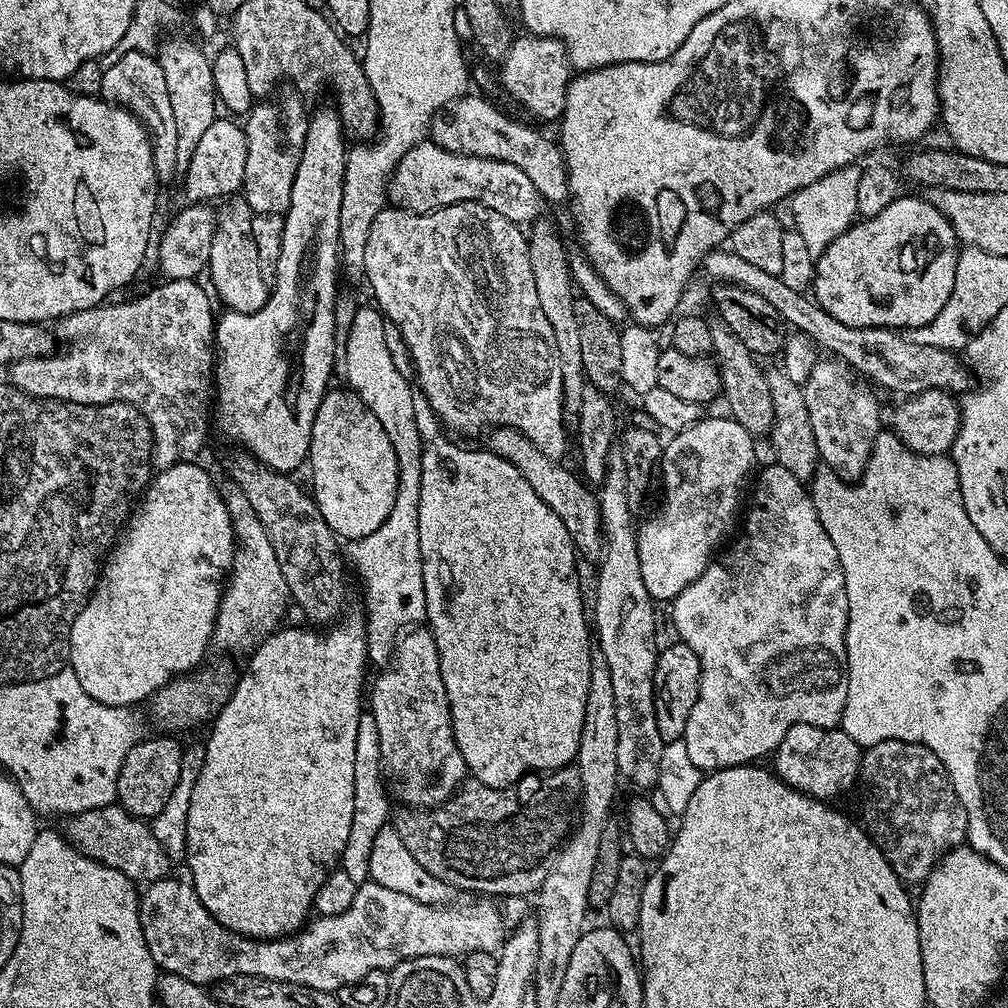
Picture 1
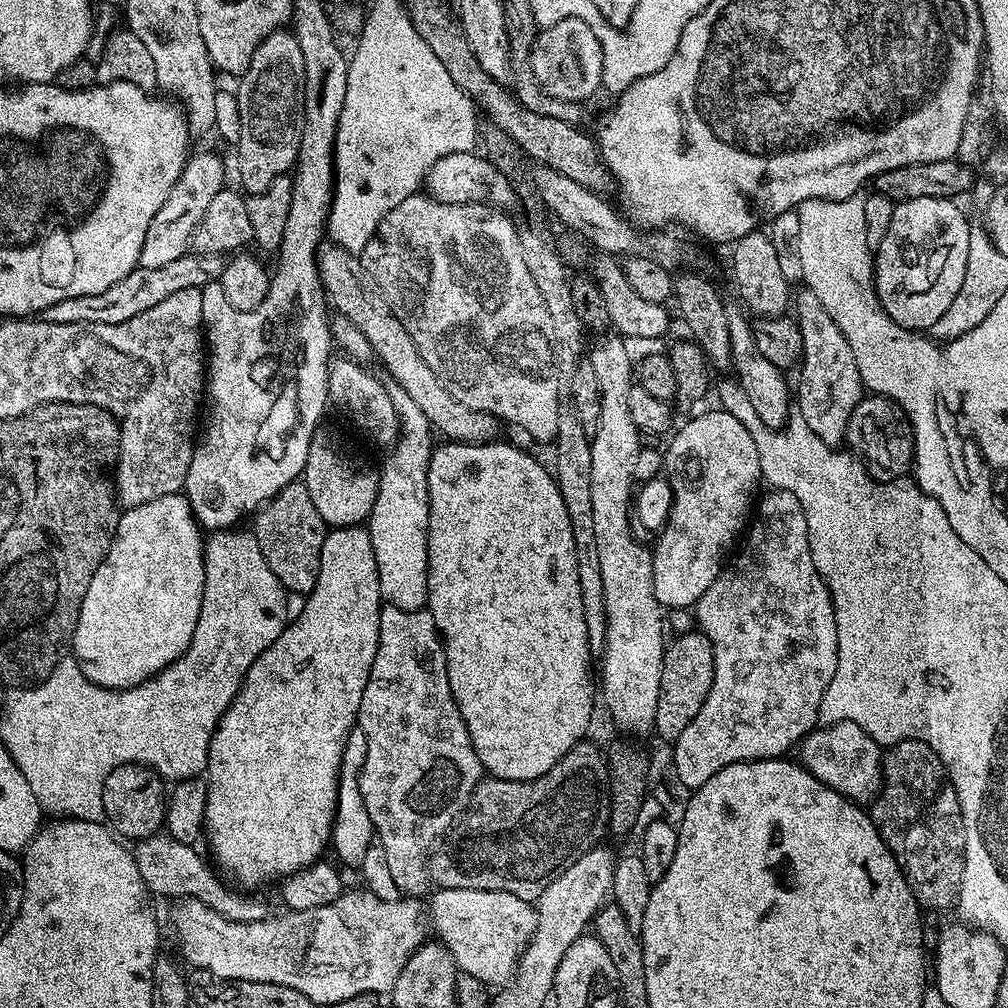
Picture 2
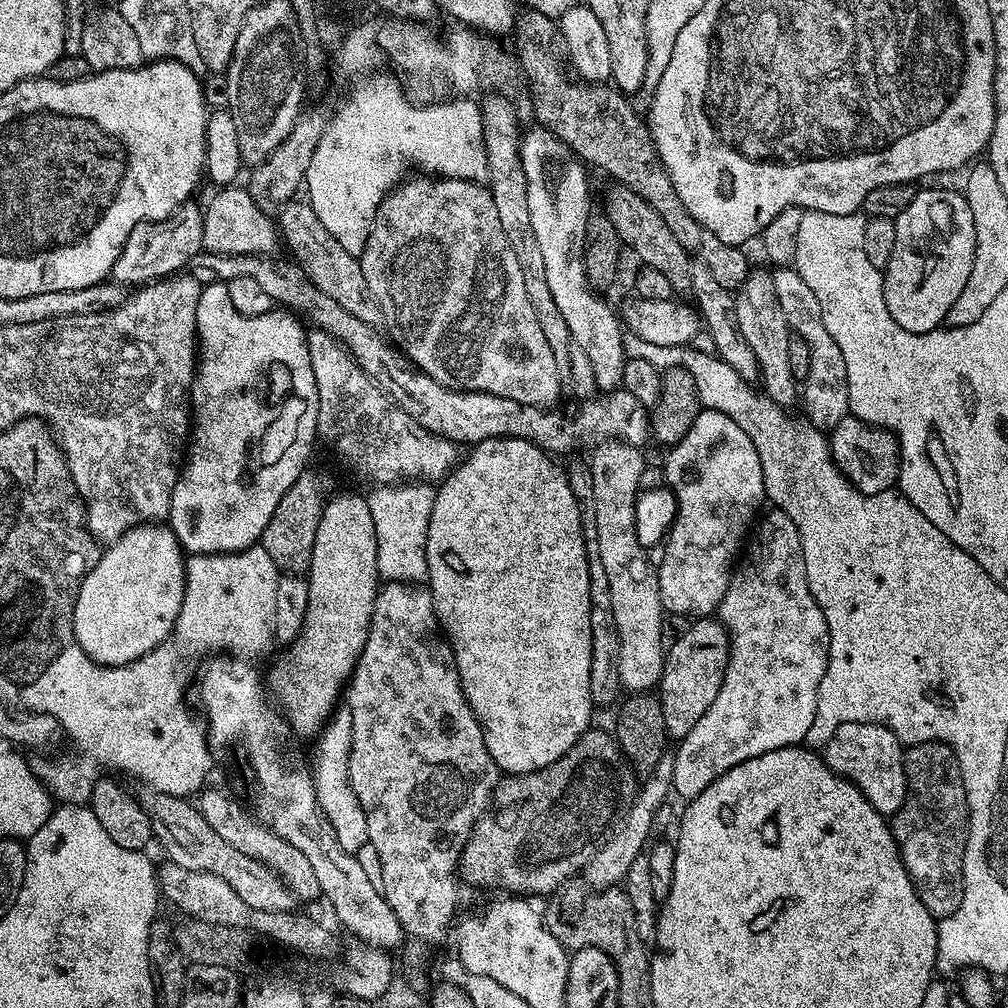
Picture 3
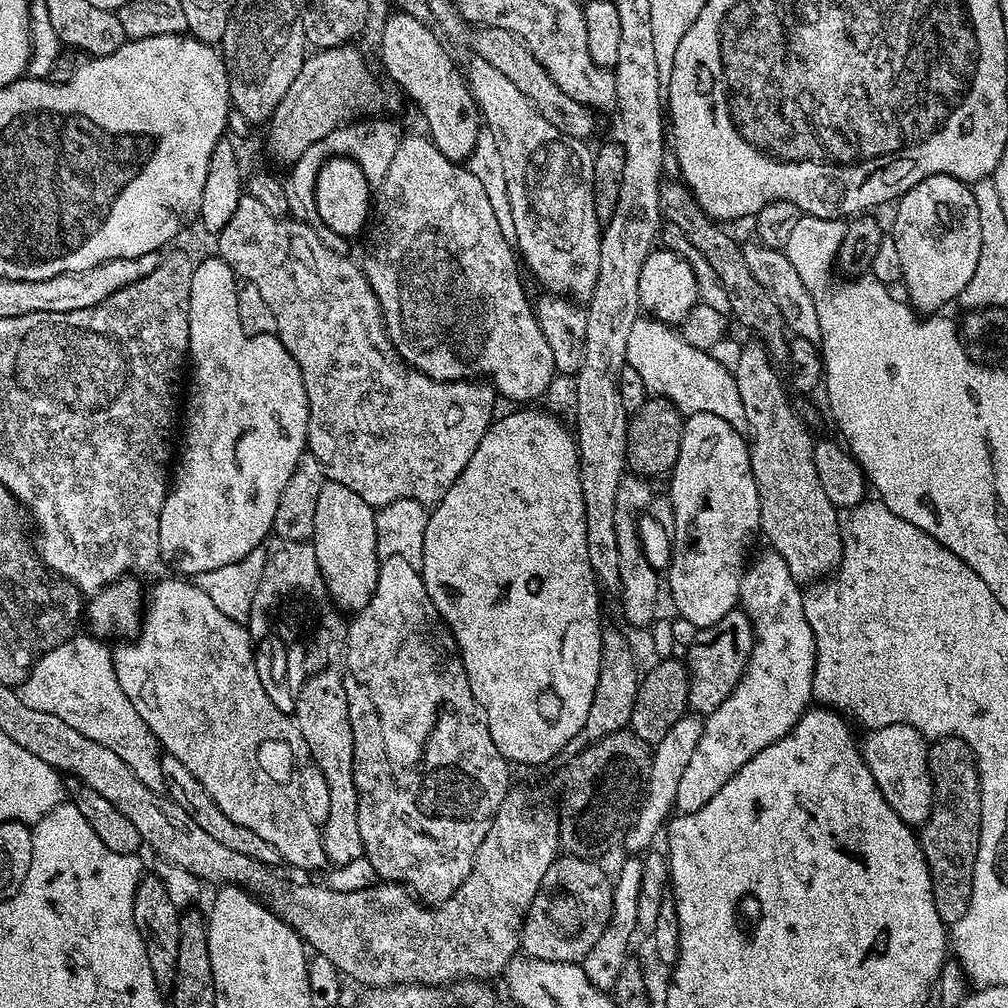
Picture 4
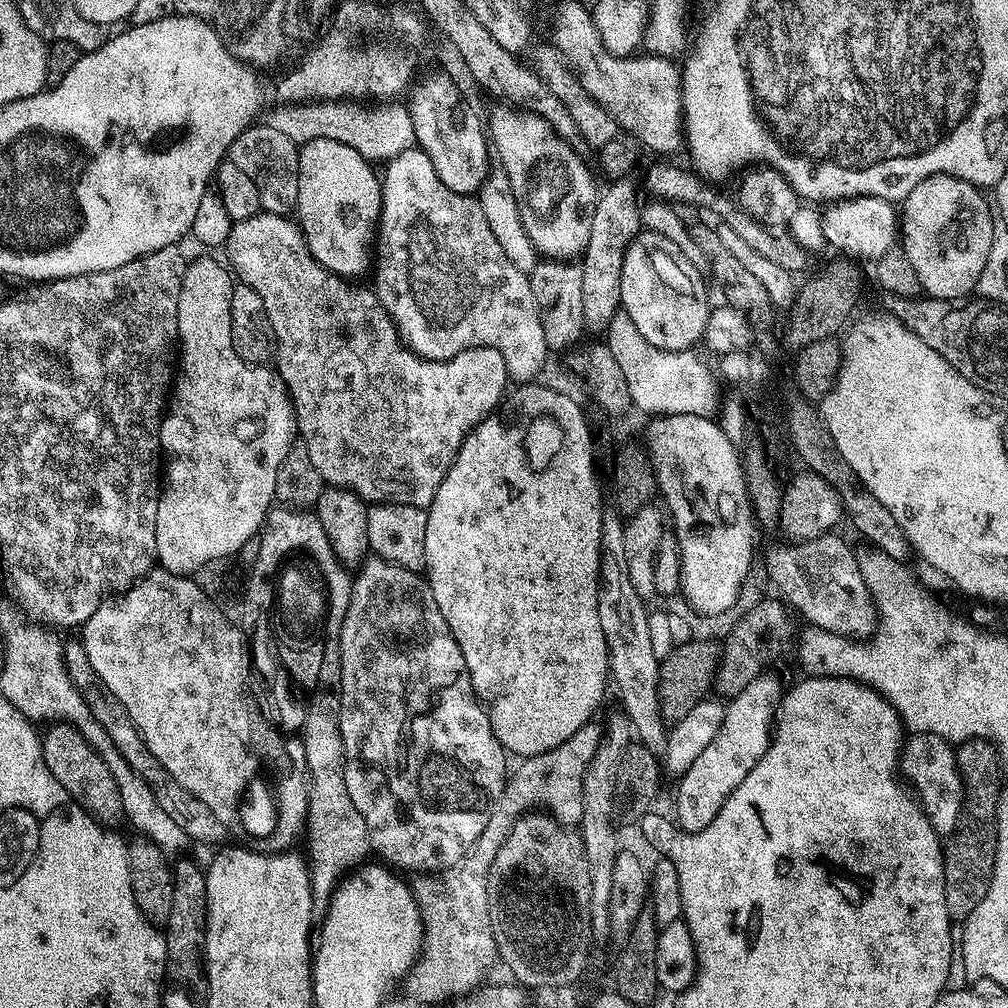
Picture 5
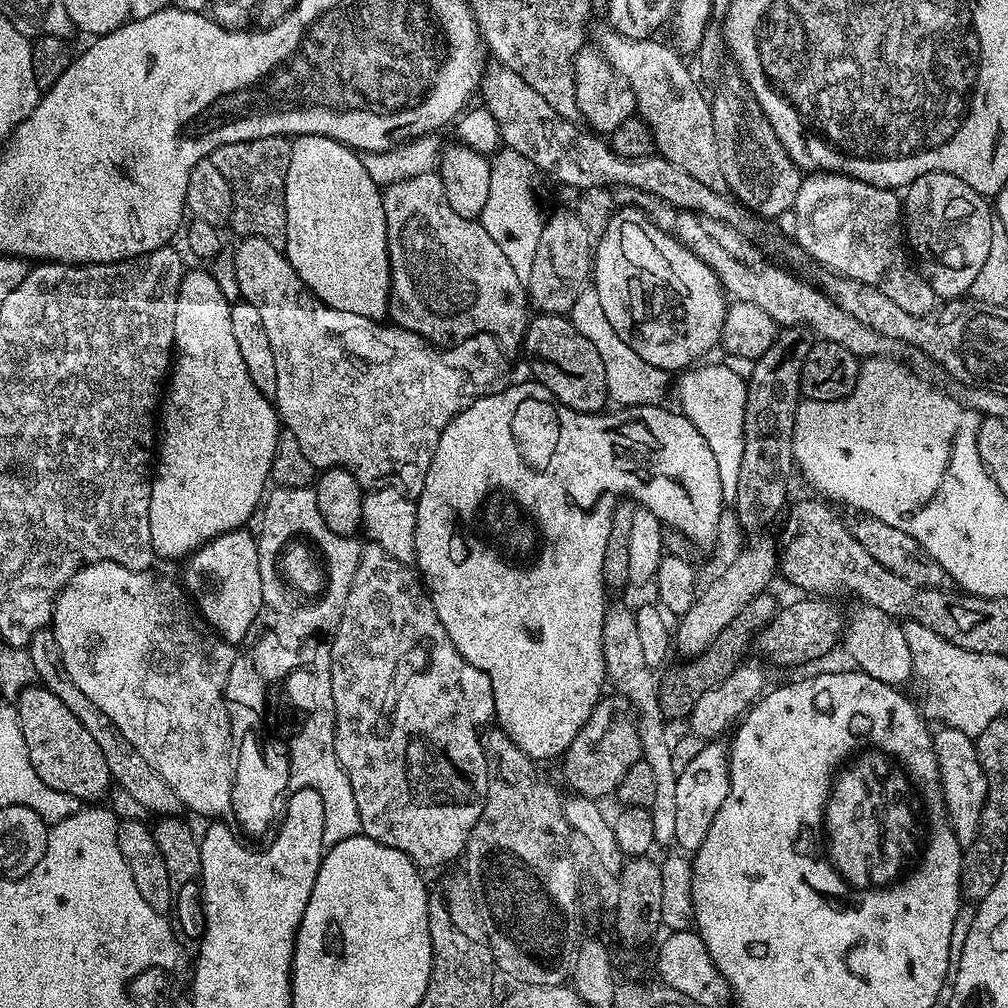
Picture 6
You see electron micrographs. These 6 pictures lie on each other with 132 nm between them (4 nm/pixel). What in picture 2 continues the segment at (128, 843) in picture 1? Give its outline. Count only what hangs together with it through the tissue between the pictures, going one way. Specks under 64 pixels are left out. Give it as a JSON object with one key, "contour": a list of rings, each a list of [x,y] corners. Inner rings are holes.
{"contour":[[[157,834],[139,841],[135,845],[134,855],[149,893],[157,897],[176,896],[197,900],[210,906],[210,910],[218,910],[222,918],[230,918],[234,922],[254,922],[268,918],[270,909],[264,903],[242,896],[244,894],[235,887],[227,888],[219,880],[221,877],[214,871],[213,865],[207,859],[204,861],[194,849],[192,844],[183,844],[167,834]]]}

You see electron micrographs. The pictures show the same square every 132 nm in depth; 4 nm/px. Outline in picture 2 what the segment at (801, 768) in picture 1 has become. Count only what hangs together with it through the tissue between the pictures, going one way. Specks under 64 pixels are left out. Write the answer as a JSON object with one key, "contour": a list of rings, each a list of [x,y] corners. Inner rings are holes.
{"contour":[[[854,722],[817,726],[800,741],[799,752],[799,763],[804,765],[807,772],[853,804],[871,805],[879,794],[884,779],[882,748],[874,742],[874,738],[870,738],[870,734],[866,734],[866,730],[862,730],[862,726]]]}

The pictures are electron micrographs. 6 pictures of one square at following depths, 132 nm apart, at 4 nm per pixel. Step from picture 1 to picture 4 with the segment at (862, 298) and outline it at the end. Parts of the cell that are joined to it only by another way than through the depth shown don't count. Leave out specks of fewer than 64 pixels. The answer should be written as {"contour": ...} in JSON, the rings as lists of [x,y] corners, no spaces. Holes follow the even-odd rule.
{"contour":[[[931,176],[899,197],[896,206],[890,238],[898,246],[902,261],[902,288],[908,291],[907,303],[920,314],[939,313],[951,300],[959,301],[978,267],[982,230],[972,189],[952,176]]]}

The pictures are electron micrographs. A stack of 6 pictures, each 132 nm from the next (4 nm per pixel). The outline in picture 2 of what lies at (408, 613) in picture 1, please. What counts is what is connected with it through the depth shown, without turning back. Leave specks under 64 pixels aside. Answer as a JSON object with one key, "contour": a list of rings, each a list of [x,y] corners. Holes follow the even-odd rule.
{"contour":[[[392,386],[389,387],[388,393],[390,394],[390,402],[394,404],[394,410],[398,416],[400,435],[397,436],[395,444],[391,445],[390,452],[392,452],[392,457],[385,462],[384,469],[382,467],[379,469],[378,498],[374,498],[374,510],[367,518],[366,527],[372,539],[372,545],[374,546],[374,562],[378,562],[378,582],[380,583],[381,597],[388,604],[398,606],[402,610],[418,610],[419,608],[424,608],[428,602],[428,519],[430,518],[428,467],[430,466],[430,458],[432,457],[432,449],[434,447],[434,439],[432,440],[432,436],[434,437],[434,429],[430,421],[426,418],[426,414],[422,414],[422,409],[415,404],[414,398],[410,398],[410,394],[406,394],[406,390]]]}

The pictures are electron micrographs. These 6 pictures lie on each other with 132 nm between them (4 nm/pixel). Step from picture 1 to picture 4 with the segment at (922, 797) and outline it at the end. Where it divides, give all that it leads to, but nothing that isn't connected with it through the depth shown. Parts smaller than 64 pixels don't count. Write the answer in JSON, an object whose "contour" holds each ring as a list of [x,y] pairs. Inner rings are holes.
{"contour":[[[946,736],[931,741],[928,765],[932,775],[932,813],[919,829],[920,849],[932,875],[932,893],[938,918],[946,926],[957,924],[970,906],[974,886],[974,862],[980,849],[982,794],[976,755],[962,738]]]}

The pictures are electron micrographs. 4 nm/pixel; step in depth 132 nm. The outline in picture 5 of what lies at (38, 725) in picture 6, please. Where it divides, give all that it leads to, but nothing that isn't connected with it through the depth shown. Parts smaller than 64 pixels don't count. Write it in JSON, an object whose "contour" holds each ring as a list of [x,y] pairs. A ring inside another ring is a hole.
{"contour":[[[56,722],[49,728],[52,729],[46,734],[44,732],[42,736],[44,761],[46,766],[50,766],[50,774],[54,774],[58,782],[62,782],[62,790],[66,790],[68,800],[75,807],[90,813],[105,828],[119,829],[119,824],[124,824],[126,820],[122,795],[106,762],[99,757],[92,743],[71,724]]]}

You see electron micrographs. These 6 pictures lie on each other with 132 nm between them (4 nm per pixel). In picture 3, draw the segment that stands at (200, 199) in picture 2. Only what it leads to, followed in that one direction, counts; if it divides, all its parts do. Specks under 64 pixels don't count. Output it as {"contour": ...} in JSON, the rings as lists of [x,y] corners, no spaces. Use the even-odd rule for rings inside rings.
{"contour":[[[196,202],[182,205],[172,216],[155,221],[148,230],[145,240],[133,238],[124,243],[124,249],[112,267],[111,279],[116,284],[143,286],[165,276],[177,275],[191,265],[199,252],[204,251],[204,214],[201,205],[196,205]]]}

